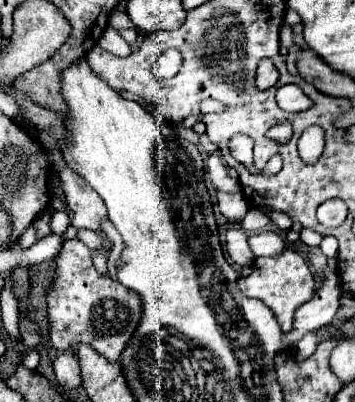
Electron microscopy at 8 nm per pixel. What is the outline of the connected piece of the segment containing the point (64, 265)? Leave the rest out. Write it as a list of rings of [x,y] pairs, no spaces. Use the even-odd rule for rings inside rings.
[[[80,239],[64,241],[56,257],[56,275],[48,289],[48,321],[50,345],[58,351],[72,351],[76,345],[90,345],[108,361],[116,361],[126,347],[130,333],[134,333],[140,315],[138,295],[122,287],[108,273],[102,275],[94,269],[94,249]]]

